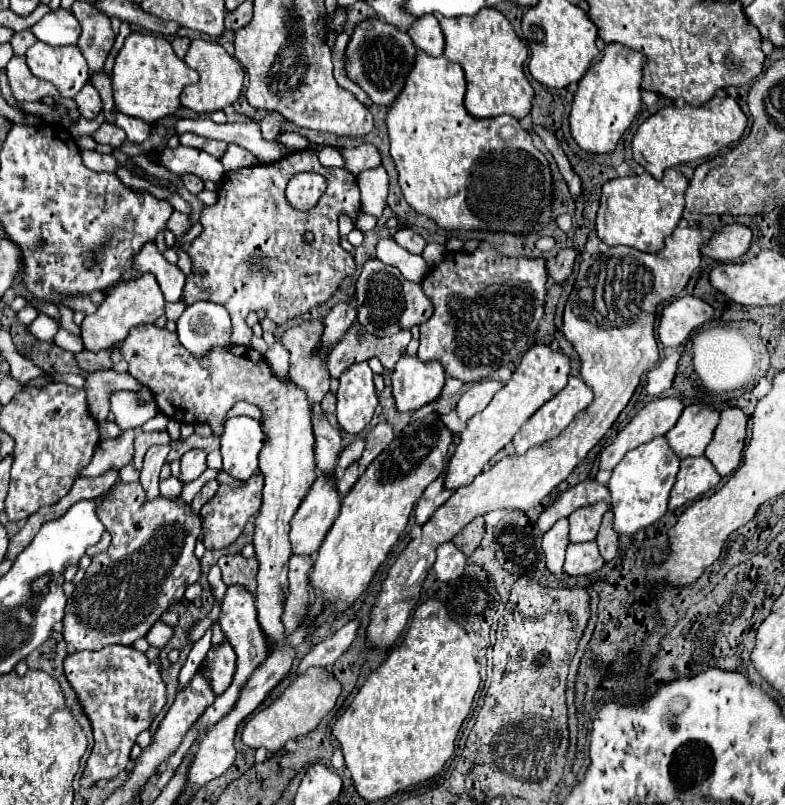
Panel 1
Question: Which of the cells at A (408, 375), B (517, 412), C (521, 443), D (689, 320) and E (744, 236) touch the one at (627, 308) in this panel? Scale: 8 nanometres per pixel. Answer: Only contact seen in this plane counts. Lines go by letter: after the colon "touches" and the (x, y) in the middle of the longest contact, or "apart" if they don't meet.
A: apart
B: touches (473, 480)
C: touches (568, 425)
D: touches (672, 299)
E: touches (701, 246)

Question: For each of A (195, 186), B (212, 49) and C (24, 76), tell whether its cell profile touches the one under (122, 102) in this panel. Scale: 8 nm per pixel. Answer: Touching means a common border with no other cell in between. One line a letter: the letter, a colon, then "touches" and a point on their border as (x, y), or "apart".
A: apart
B: touches (191, 84)
C: apart

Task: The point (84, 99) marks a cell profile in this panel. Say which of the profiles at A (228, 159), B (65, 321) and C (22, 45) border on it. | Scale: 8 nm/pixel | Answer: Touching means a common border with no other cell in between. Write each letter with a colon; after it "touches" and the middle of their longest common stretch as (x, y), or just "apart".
A: apart
B: apart
C: apart

